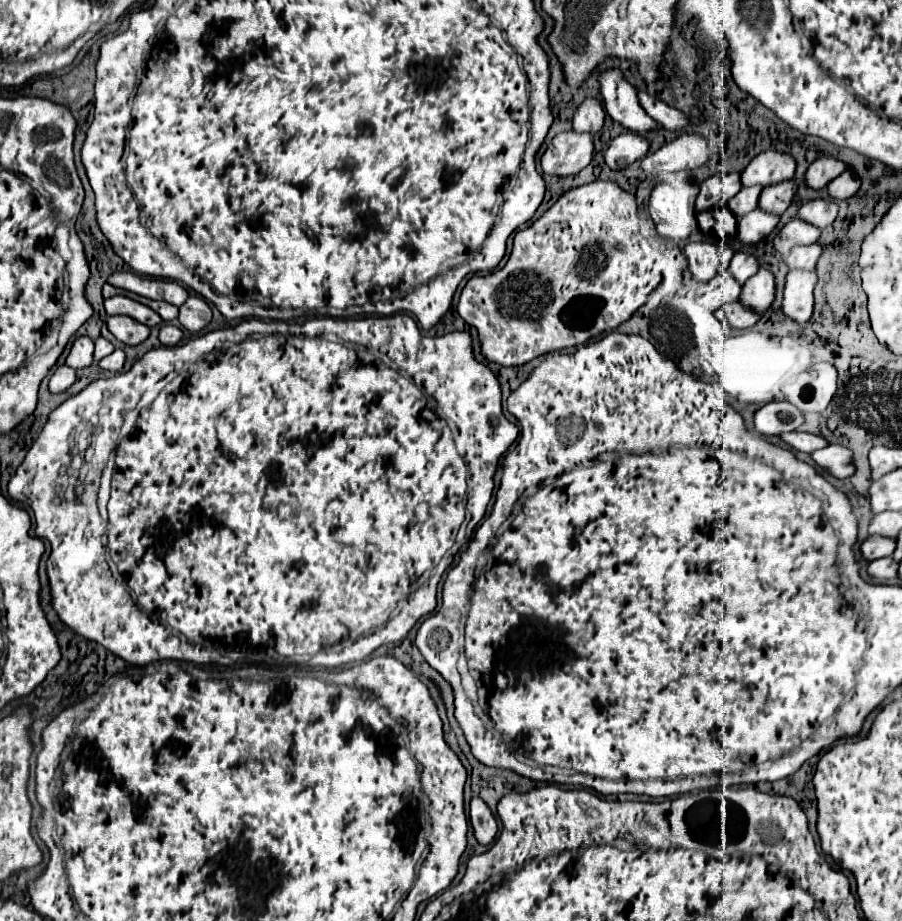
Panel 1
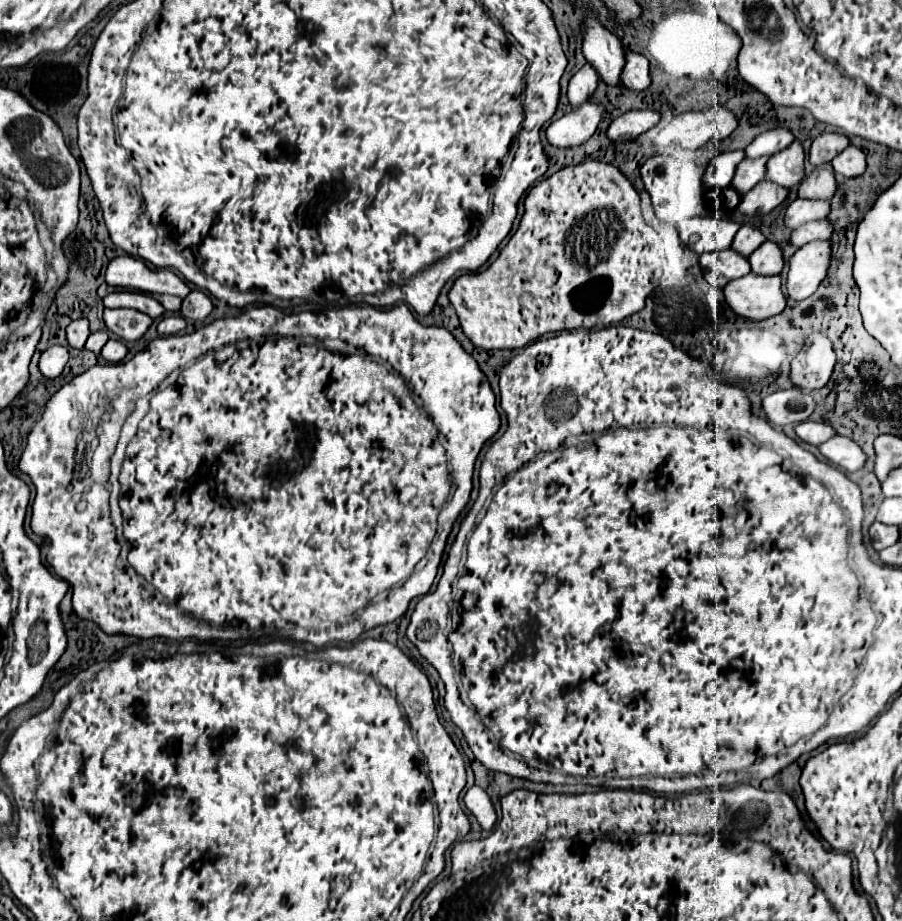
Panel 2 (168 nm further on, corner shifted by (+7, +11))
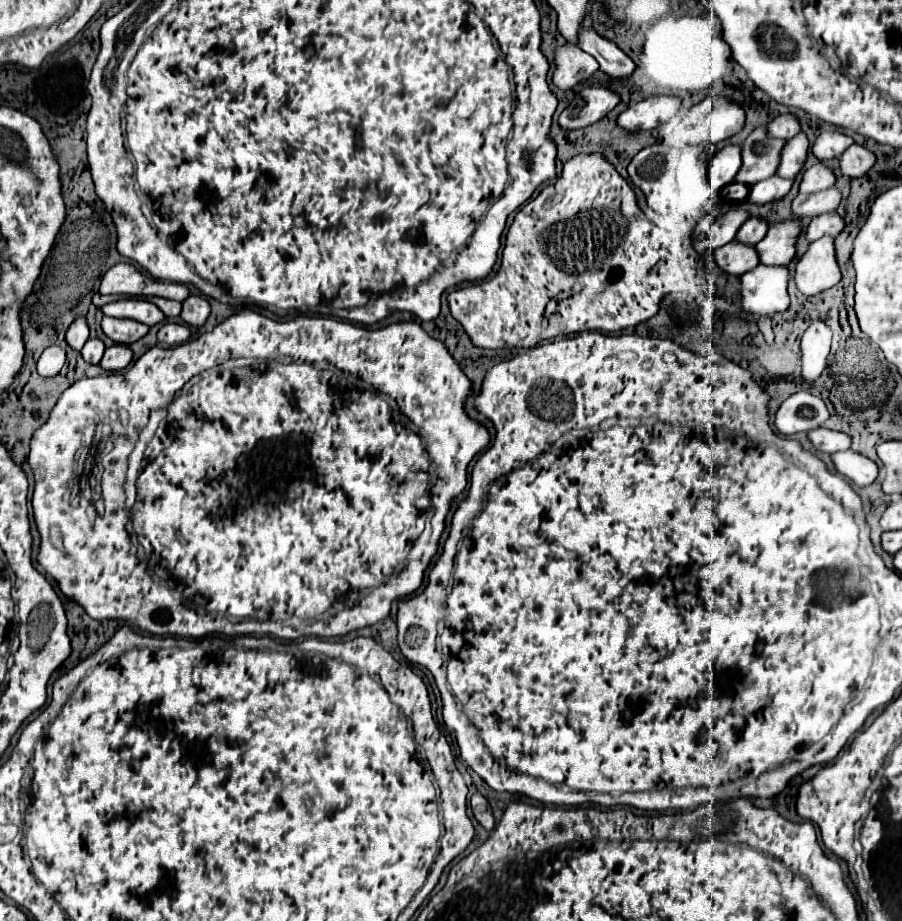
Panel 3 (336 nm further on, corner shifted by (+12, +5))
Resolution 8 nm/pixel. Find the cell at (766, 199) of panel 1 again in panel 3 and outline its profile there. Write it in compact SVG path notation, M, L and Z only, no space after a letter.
M798 133L794 139L790 139L782 153L780 153L780 165L776 175L782 179L794 179L798 171L802 169L808 155L808 139L804 133Z

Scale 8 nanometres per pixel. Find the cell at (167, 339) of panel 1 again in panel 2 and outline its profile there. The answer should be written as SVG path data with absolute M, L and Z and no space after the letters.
M167 315L167 317L163 317L163 319L159 321L157 331L159 331L159 335L175 335L175 333L183 331L185 325L187 325L187 323L185 323L183 317L179 317L179 315Z

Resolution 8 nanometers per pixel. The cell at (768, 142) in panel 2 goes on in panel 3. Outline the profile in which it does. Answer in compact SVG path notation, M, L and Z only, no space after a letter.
M780 115L772 123L768 123L766 133L774 139L790 141L794 135L800 133L800 125L798 125L798 119L794 115Z

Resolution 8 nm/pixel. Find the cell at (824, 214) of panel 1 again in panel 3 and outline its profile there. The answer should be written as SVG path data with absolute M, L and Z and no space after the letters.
M816 163L804 171L802 183L800 183L800 193L818 193L824 189L830 189L834 185L834 181L836 181L836 177L830 171L830 167Z

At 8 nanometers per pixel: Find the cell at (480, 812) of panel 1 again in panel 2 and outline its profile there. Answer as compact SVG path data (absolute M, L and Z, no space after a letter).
M473 785L473 787L465 793L463 801L465 801L467 809L477 817L477 821L479 821L479 825L481 825L483 829L489 831L489 829L495 825L495 821L497 821L495 807L493 807L489 795L487 795L481 787Z

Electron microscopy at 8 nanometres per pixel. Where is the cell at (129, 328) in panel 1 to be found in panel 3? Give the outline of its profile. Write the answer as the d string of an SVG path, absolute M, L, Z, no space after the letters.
M104 317L102 319L102 331L106 337L110 337L116 343L130 345L138 339L142 339L148 333L148 327L134 321L134 319L116 319L116 317Z

